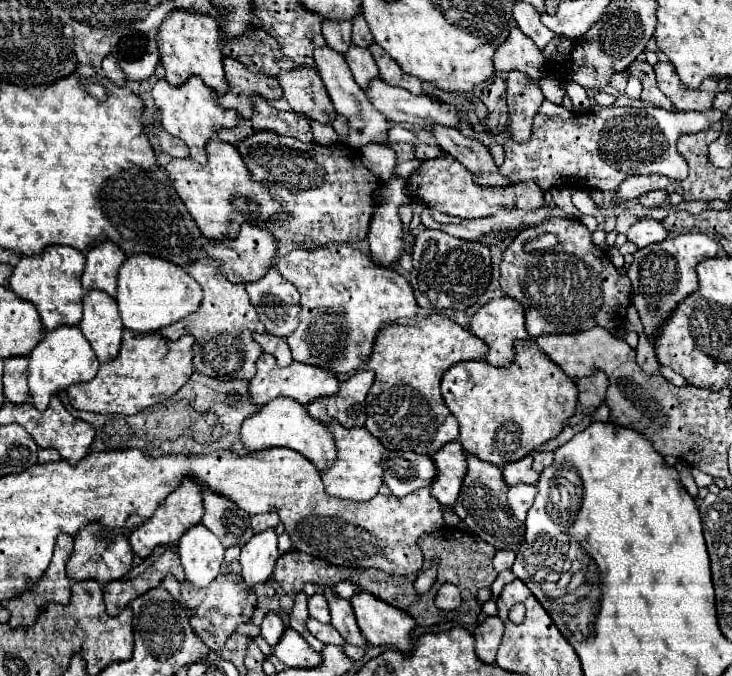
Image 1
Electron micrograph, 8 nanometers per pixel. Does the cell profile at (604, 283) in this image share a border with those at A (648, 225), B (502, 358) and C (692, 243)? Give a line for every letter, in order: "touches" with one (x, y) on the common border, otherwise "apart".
A: apart
B: touches (523, 312)
C: touches (630, 287)

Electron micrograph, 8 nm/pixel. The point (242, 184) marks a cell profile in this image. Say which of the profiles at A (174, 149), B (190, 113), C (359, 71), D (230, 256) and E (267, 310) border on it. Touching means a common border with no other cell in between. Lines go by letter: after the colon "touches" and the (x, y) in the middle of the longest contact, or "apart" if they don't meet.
A: touches (179, 158)
B: touches (206, 154)
C: apart
D: touches (238, 232)
E: apart

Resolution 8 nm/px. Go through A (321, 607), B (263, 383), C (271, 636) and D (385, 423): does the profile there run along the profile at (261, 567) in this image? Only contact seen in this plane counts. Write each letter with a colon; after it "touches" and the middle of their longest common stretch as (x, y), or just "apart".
A: apart
B: apart
C: apart
D: apart

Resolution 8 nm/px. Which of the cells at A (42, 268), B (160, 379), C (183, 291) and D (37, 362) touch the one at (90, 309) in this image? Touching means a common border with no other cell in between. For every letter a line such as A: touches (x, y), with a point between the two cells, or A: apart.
A: touches (82, 308)
B: touches (119, 349)
C: touches (119, 312)
D: touches (89, 344)

